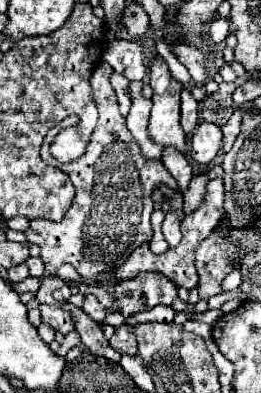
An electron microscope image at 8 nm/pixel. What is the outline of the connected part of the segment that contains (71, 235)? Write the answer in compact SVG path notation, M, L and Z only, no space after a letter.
M99 61L91 77L93 101L99 107L99 121L87 143L87 151L71 163L57 163L57 159L49 153L49 145L55 135L61 129L76 126L77 116L67 117L59 125L55 125L47 133L41 147L41 159L47 165L65 171L75 187L75 199L61 223L51 223L43 219L31 221L31 227L25 233L29 243L39 245L45 273L57 273L61 265L73 265L83 279L95 279L97 275L119 267L119 261L123 265L139 245L153 239L153 191L159 185L169 185L171 189L175 189L175 179L167 173L163 163L149 161L139 155L139 145L117 109L115 89L109 83L111 73L111 65L107 65L107 61Z

